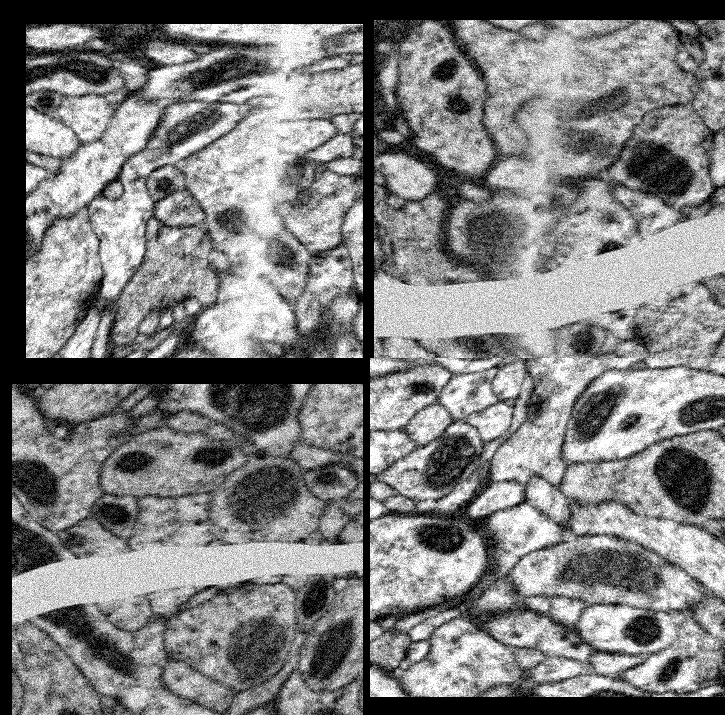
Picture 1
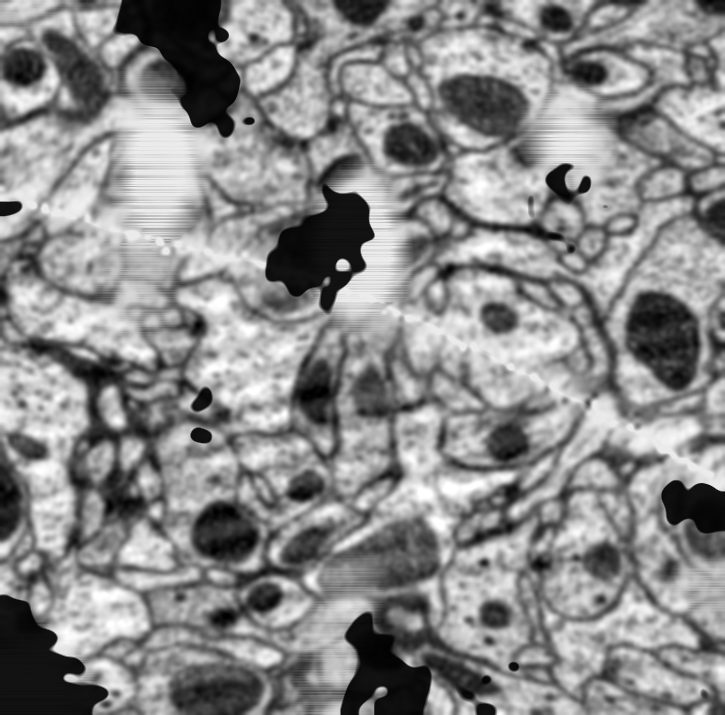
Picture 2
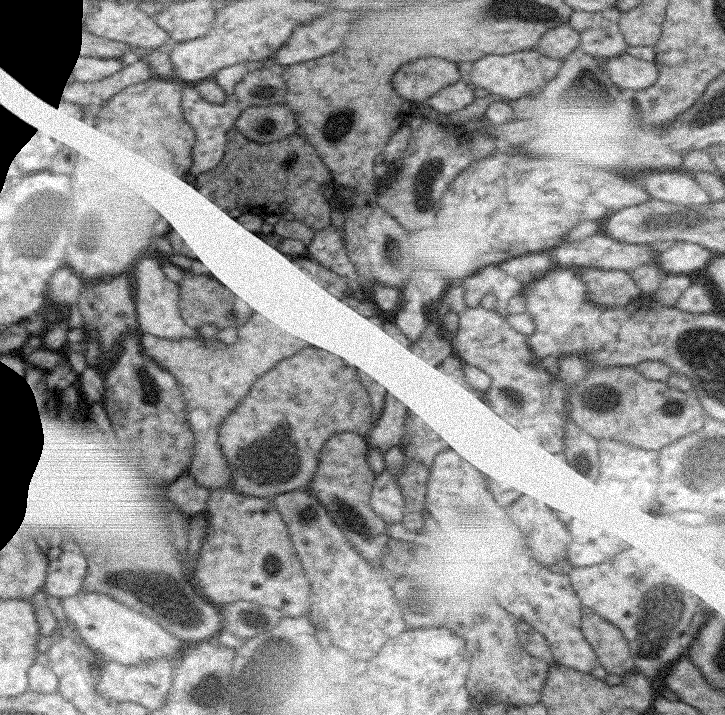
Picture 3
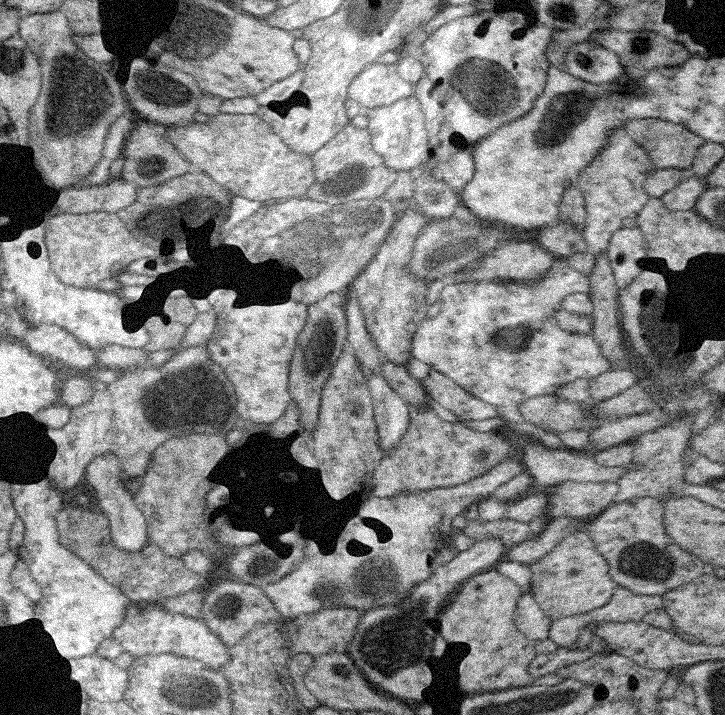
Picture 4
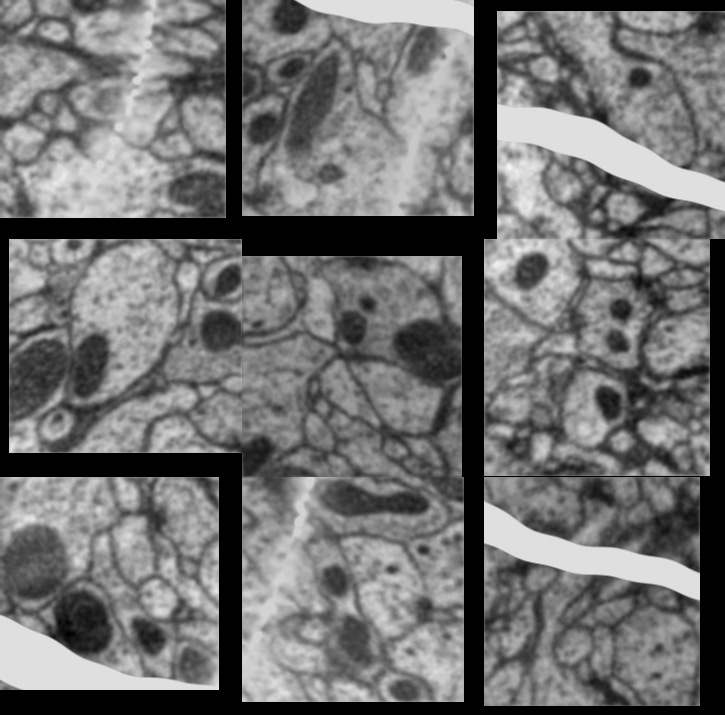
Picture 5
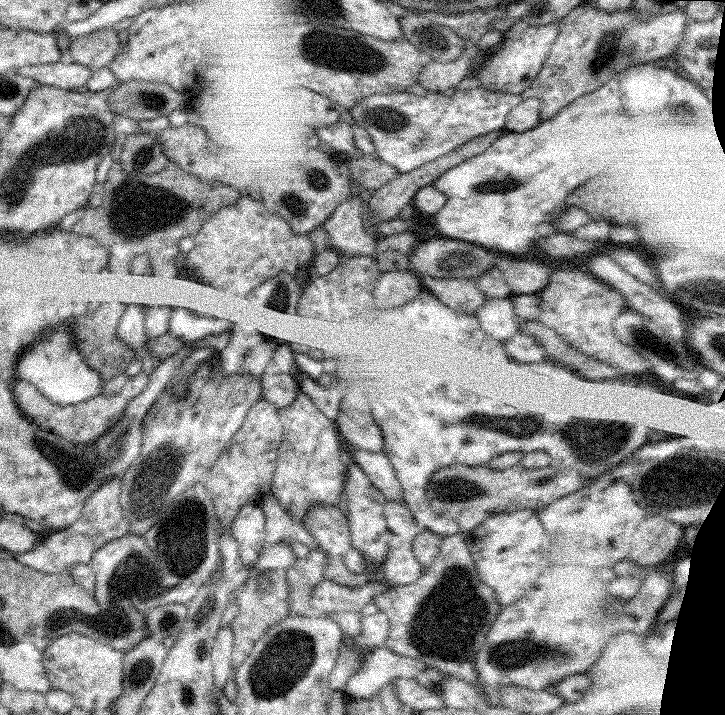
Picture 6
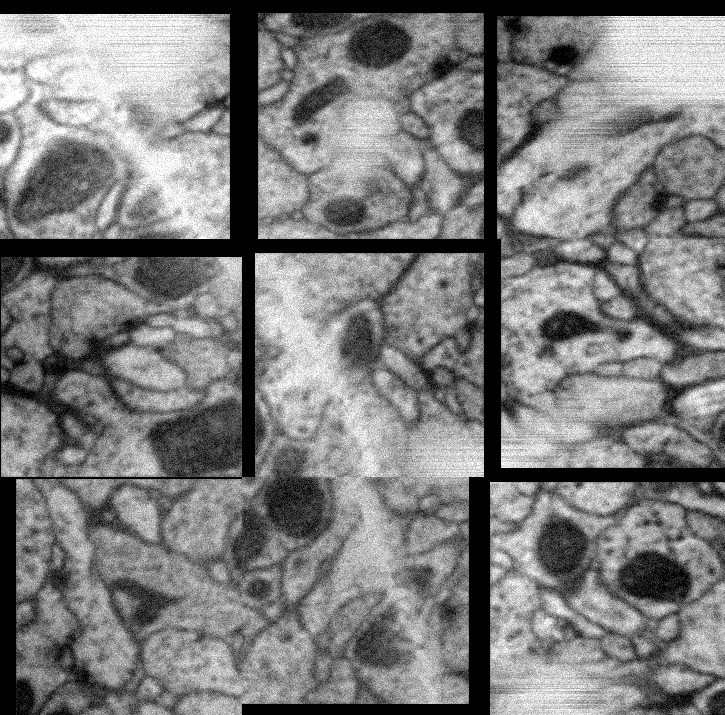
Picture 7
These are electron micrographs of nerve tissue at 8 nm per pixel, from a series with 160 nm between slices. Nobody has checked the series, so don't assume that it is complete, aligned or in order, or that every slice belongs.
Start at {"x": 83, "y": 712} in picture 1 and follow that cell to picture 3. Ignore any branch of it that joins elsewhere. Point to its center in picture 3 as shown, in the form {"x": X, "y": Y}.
{"x": 500, "y": 670}

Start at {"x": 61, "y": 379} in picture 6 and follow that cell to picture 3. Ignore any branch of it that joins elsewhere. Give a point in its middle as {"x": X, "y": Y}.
{"x": 157, "y": 299}

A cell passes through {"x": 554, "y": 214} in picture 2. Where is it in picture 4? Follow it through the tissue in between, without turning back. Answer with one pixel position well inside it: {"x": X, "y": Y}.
{"x": 567, "y": 238}

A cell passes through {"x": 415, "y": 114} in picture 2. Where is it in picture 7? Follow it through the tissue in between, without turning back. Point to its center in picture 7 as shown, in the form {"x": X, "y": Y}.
{"x": 404, "y": 153}

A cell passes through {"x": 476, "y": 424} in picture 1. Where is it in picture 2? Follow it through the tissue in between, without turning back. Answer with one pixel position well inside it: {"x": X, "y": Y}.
{"x": 606, "y": 73}

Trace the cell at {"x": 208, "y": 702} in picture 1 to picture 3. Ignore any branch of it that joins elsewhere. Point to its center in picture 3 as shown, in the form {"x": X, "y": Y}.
{"x": 613, "y": 651}

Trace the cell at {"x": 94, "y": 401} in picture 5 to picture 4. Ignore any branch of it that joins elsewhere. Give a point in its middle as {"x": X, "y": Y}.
{"x": 66, "y": 129}

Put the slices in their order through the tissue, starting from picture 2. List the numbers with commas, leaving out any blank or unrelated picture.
2, 4, 7, 6, 5, 3, 1

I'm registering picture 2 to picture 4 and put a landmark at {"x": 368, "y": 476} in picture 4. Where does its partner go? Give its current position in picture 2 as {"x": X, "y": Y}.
{"x": 381, "y": 467}

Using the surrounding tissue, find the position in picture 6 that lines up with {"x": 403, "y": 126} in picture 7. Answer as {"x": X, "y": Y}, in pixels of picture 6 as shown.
{"x": 357, "y": 129}

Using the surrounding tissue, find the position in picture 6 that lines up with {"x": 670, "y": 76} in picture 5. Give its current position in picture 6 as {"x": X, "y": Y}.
{"x": 56, "y": 443}

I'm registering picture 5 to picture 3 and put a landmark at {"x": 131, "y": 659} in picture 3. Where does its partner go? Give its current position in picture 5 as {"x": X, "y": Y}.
{"x": 384, "y": 407}

